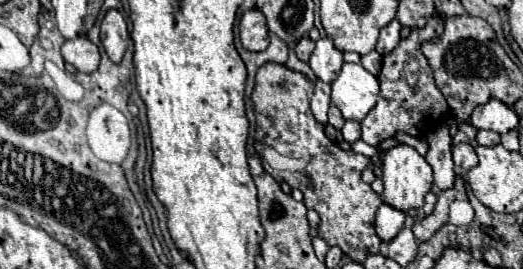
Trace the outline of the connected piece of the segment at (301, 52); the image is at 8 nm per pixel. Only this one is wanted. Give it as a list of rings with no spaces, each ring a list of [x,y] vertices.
[[[305,36],[305,38],[299,40],[299,44],[297,44],[297,48],[295,48],[295,54],[299,56],[299,60],[309,62],[309,56],[311,56],[313,48],[315,48],[315,42],[313,42],[309,36]]]

